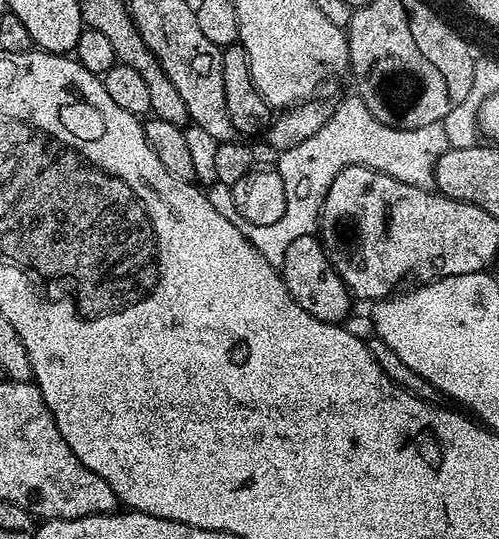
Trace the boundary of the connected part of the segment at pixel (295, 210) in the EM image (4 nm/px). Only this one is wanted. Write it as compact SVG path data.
M349 93L349 96L337 108L335 106L332 108L329 119L313 137L300 141L299 145L287 148L276 156L278 159L275 160L275 166L279 177L283 177L283 191L287 193L287 209L283 209L283 217L279 217L279 221L275 221L275 225L246 226L244 228L245 235L251 241L251 245L255 249L259 249L259 253L263 253L263 257L267 257L271 266L279 269L283 265L283 253L287 253L287 248L297 238L312 235L318 230L321 208L325 205L325 198L329 195L335 177L339 177L339 173L343 169L360 166L370 167L376 171L387 173L407 185L429 189L434 186L435 165L439 161L439 157L443 157L443 153L449 148L447 135L444 133L441 123L423 125L423 129L388 127L383 125L383 121L379 121L379 117L375 117L371 113L371 109L367 109L367 105L363 105L363 101L357 94Z

